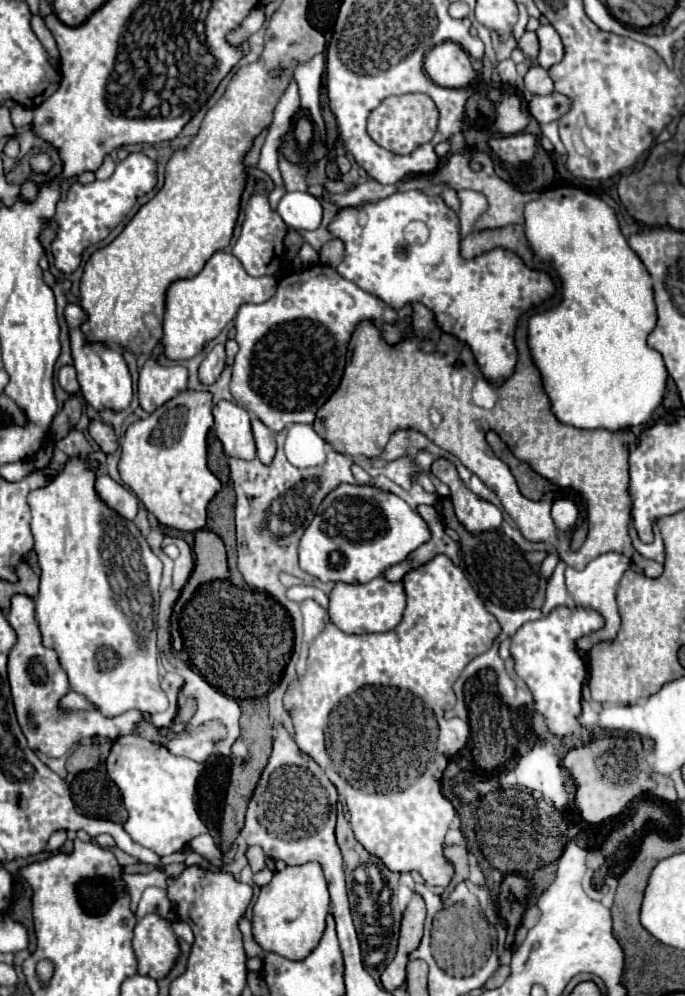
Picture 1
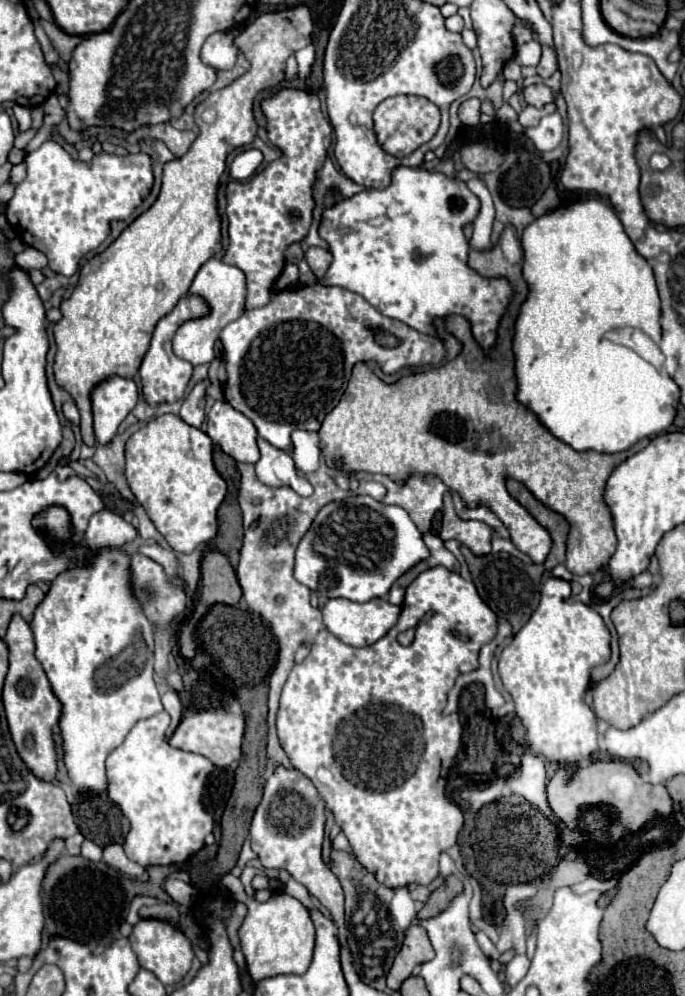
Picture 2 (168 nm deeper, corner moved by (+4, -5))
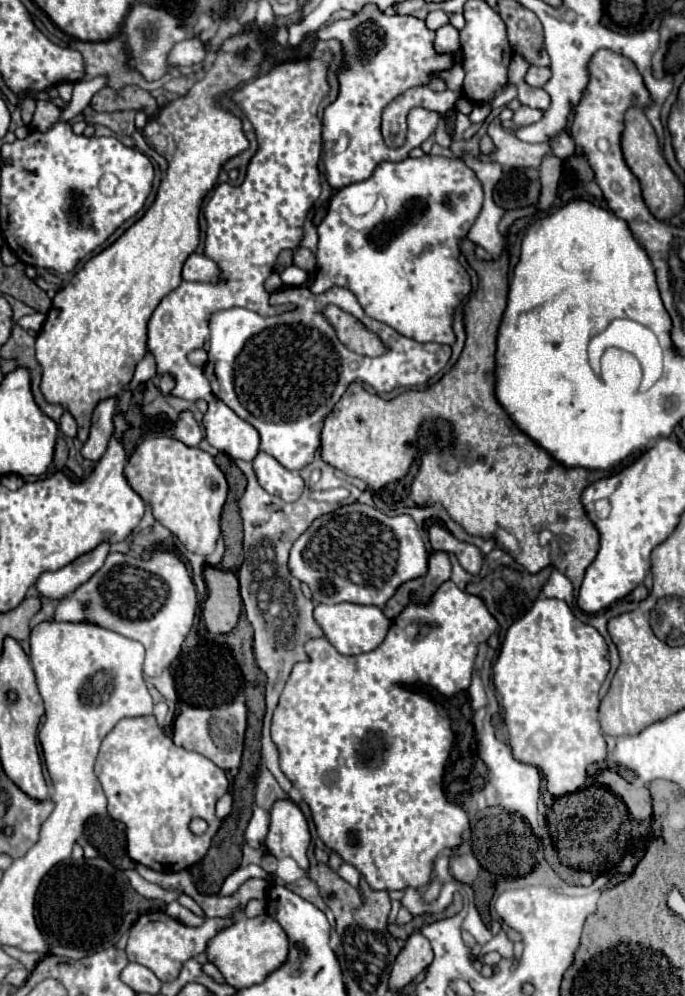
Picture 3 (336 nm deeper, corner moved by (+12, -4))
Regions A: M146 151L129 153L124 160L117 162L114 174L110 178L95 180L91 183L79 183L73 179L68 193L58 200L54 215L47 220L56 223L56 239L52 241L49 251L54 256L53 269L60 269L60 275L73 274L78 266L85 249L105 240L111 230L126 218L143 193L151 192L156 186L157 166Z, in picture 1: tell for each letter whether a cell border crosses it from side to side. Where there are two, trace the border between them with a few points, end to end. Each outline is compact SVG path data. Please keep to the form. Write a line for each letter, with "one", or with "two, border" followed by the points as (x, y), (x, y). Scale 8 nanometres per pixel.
A: one

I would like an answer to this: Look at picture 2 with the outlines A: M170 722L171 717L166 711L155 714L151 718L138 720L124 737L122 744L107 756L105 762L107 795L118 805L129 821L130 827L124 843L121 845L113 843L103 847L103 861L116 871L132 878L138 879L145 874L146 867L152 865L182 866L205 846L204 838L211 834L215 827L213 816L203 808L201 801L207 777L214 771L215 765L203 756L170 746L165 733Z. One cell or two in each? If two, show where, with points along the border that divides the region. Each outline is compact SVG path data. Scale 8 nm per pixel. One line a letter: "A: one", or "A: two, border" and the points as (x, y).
A: two, border (122, 845), (125, 854), (145, 868)

